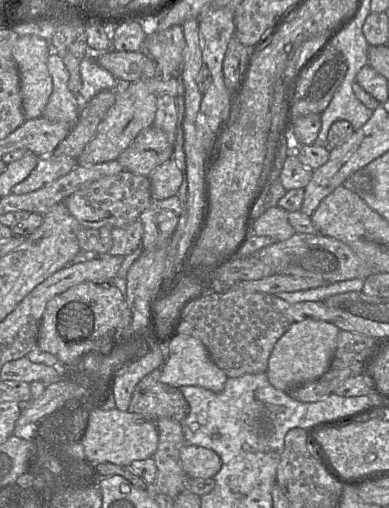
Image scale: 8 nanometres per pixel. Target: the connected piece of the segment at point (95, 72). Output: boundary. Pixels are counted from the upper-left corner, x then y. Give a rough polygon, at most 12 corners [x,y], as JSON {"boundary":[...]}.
{"boundary":[[92,51],[82,59],[78,98],[88,102],[120,82],[97,63]]}

